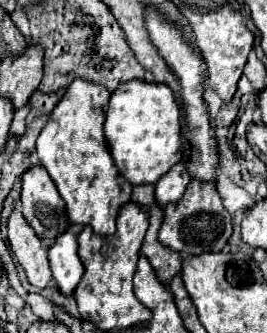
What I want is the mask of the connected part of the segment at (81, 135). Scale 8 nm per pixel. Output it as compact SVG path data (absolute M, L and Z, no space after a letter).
M74 79L70 91L64 93L54 107L50 121L38 135L38 157L50 173L60 197L66 203L70 223L90 225L98 235L112 235L116 231L116 217L120 209L130 203L132 185L124 179L112 159L108 141L104 137L104 119L110 91L84 79Z

